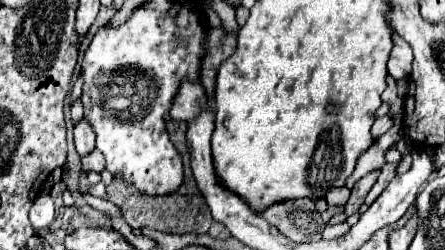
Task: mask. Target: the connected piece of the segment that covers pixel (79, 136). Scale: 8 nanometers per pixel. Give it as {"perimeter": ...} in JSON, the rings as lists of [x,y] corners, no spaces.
{"perimeter":[[[82,120],[80,124],[74,126],[74,144],[76,144],[76,150],[80,156],[86,156],[96,148],[94,140],[96,140],[96,136],[94,136],[94,130],[90,128],[88,120]]]}

